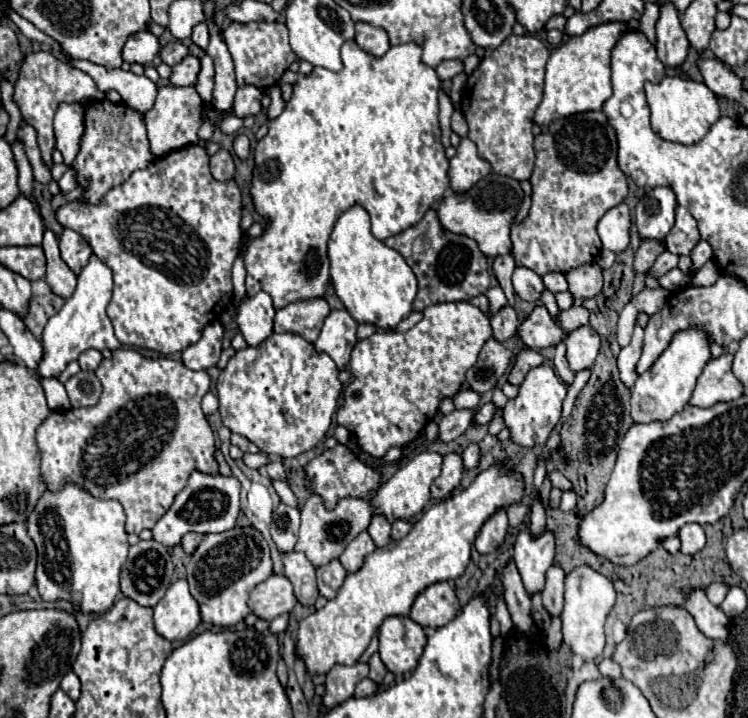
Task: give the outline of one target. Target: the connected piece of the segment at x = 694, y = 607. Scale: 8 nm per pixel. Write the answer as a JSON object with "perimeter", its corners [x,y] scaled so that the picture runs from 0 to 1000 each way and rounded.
{"perimeter":[[[940,822],[921,825],[913,847],[918,847],[918,852],[924,852],[934,877],[943,886],[951,886],[951,889],[959,889],[959,891],[969,891],[975,886],[975,877],[972,877],[975,864],[969,861],[969,855],[961,844],[948,838],[948,833]]]}

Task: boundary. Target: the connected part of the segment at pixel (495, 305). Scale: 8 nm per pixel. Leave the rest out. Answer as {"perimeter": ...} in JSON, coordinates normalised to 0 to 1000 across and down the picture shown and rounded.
{"perimeter":[[[667,398],[654,401],[651,404],[651,415],[654,415],[654,432],[656,432],[656,437],[664,435],[664,432],[670,432],[678,423],[678,415],[675,415],[675,409],[672,409],[672,404]]]}

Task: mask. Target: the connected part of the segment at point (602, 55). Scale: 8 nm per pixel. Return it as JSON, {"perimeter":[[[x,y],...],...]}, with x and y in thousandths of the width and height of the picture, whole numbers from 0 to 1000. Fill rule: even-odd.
{"perimeter":[[[806,31],[801,36],[790,36],[777,50],[763,50],[737,72],[726,139],[718,148],[715,173],[731,175],[737,167],[745,167],[745,159],[761,162],[806,150],[806,145],[817,136],[817,70],[838,42],[836,31]]]}

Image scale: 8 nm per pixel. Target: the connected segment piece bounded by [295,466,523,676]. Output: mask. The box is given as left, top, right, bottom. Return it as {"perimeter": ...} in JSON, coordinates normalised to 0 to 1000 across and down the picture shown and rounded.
{"perimeter":[[[656,649],[643,657],[624,682],[568,710],[541,749],[496,769],[477,797],[464,799],[445,836],[400,866],[394,914],[405,919],[410,939],[437,939],[448,925],[477,925],[515,861],[544,858],[563,822],[582,811],[608,808],[622,797],[630,758],[651,719],[691,699],[697,688],[699,671],[689,657]]]}

